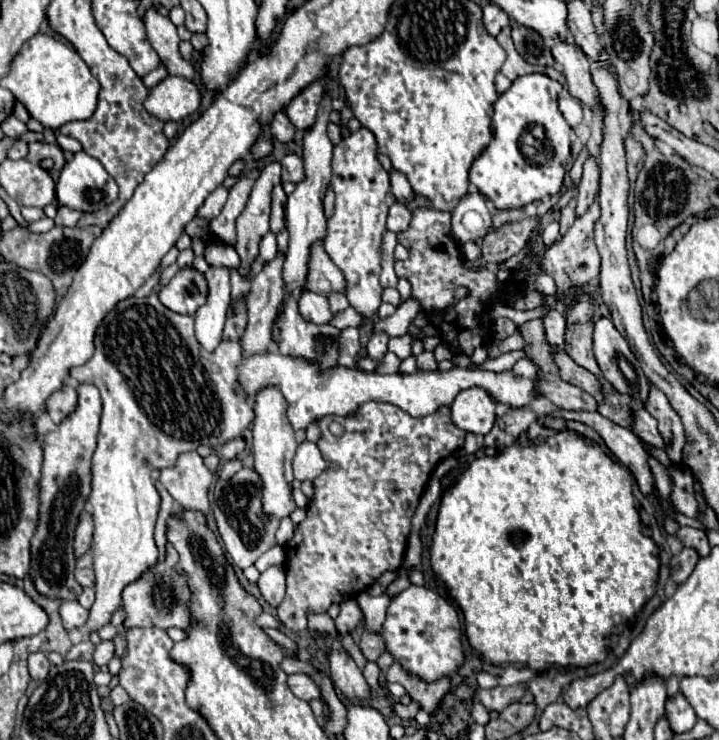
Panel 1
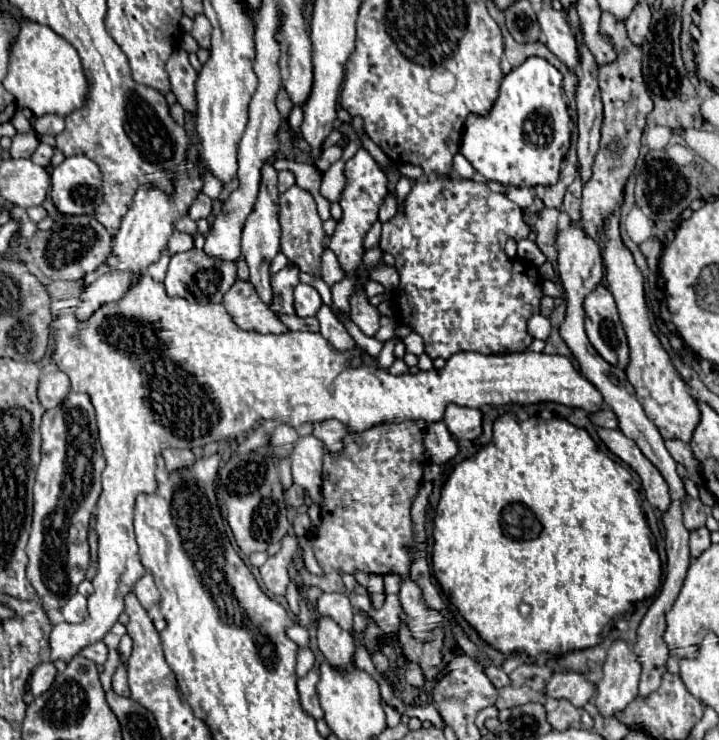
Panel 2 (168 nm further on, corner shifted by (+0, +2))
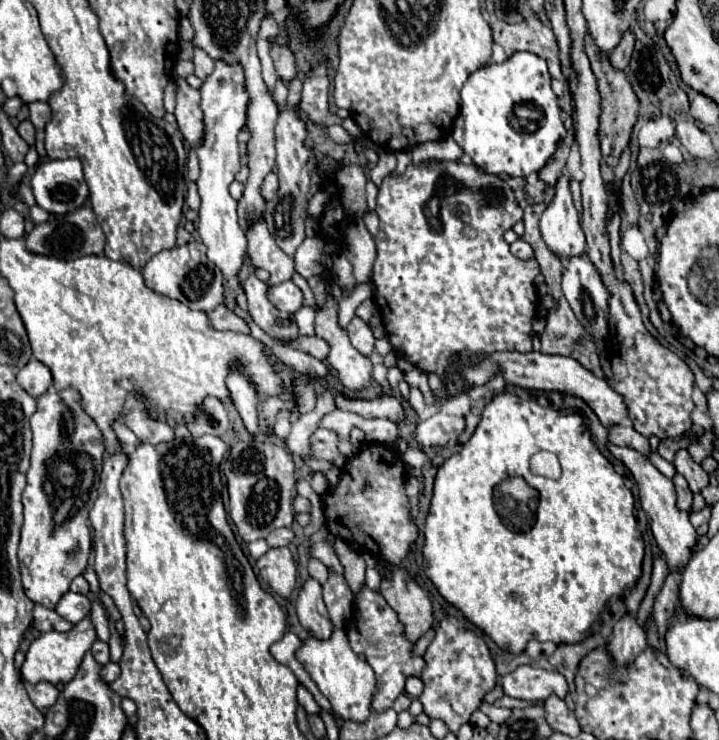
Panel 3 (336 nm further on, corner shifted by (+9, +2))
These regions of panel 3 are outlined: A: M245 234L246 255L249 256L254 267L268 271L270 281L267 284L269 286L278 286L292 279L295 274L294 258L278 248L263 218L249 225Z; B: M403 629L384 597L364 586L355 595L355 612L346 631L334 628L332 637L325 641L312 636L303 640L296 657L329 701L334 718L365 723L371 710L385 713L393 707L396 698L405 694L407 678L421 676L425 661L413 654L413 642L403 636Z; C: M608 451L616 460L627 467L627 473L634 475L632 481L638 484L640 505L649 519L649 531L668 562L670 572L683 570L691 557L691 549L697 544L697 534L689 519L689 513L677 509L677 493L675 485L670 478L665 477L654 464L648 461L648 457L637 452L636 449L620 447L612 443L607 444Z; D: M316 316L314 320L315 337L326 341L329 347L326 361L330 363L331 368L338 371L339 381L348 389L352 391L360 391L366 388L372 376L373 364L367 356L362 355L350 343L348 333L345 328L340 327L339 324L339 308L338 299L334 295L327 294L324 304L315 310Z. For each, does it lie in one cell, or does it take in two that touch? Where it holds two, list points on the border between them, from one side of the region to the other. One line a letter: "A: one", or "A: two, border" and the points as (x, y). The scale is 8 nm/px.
A: one
B: two, border (346, 631), (349, 646), (367, 662), (374, 674), (376, 692), (371, 701), (373, 709)
C: one
D: one

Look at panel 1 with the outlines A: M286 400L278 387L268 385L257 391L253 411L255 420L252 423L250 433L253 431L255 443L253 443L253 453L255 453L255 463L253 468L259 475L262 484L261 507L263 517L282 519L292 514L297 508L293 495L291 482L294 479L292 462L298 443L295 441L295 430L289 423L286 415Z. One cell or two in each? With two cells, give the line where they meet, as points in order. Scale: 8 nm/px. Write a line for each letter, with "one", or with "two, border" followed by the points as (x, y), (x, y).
A: one

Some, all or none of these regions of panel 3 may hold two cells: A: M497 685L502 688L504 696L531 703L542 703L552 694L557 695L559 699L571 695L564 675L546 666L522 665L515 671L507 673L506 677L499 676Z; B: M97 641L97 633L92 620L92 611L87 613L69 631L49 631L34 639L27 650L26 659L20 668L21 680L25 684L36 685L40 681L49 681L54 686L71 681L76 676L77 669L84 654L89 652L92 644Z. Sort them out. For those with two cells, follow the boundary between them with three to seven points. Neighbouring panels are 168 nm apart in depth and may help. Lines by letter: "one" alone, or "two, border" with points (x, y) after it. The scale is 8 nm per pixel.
A: one
B: one

